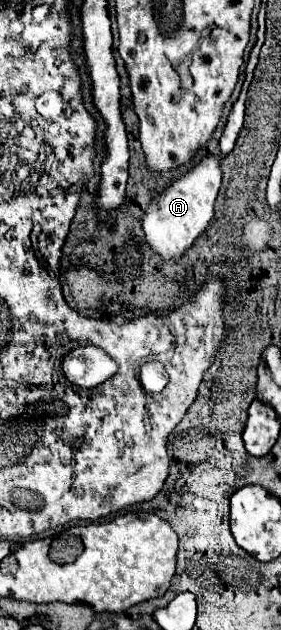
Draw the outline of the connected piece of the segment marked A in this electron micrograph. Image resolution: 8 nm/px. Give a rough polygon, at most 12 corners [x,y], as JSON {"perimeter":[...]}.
{"perimeter":[[209,155],[149,205],[145,243],[181,259],[205,233],[221,187]]}

